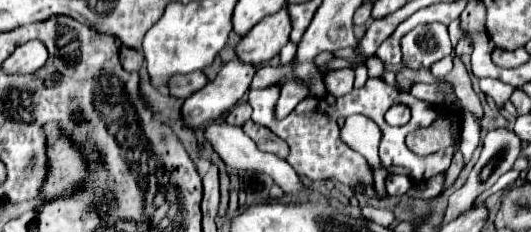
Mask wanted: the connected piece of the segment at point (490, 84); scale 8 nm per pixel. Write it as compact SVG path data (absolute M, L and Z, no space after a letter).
M482 78L479 81L482 92L493 98L495 104L501 109L505 102L509 100L514 91L514 87L505 84L498 79Z

